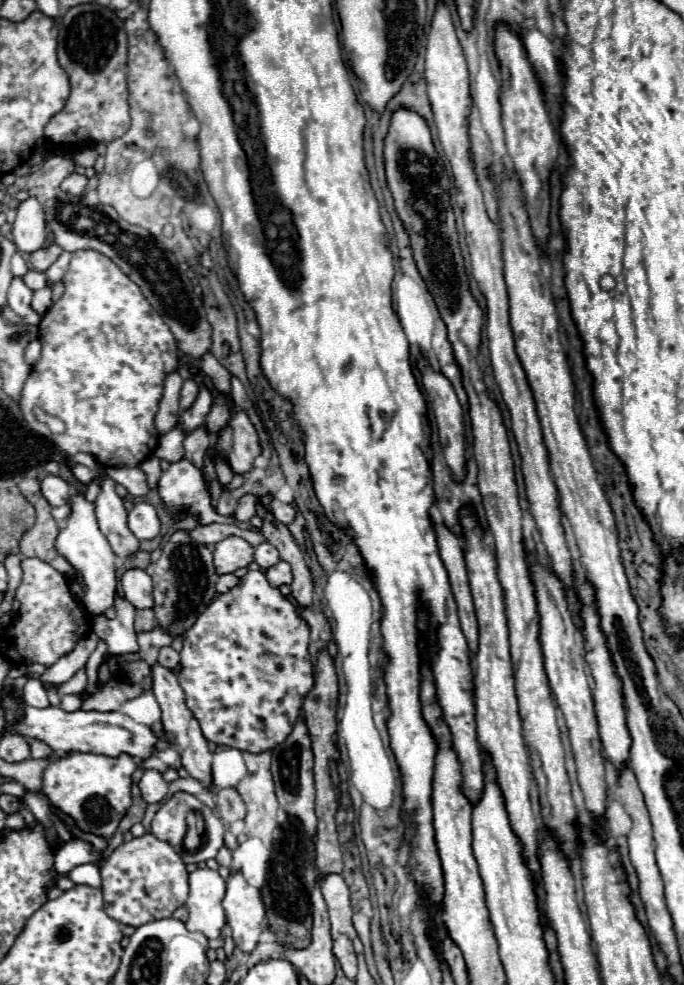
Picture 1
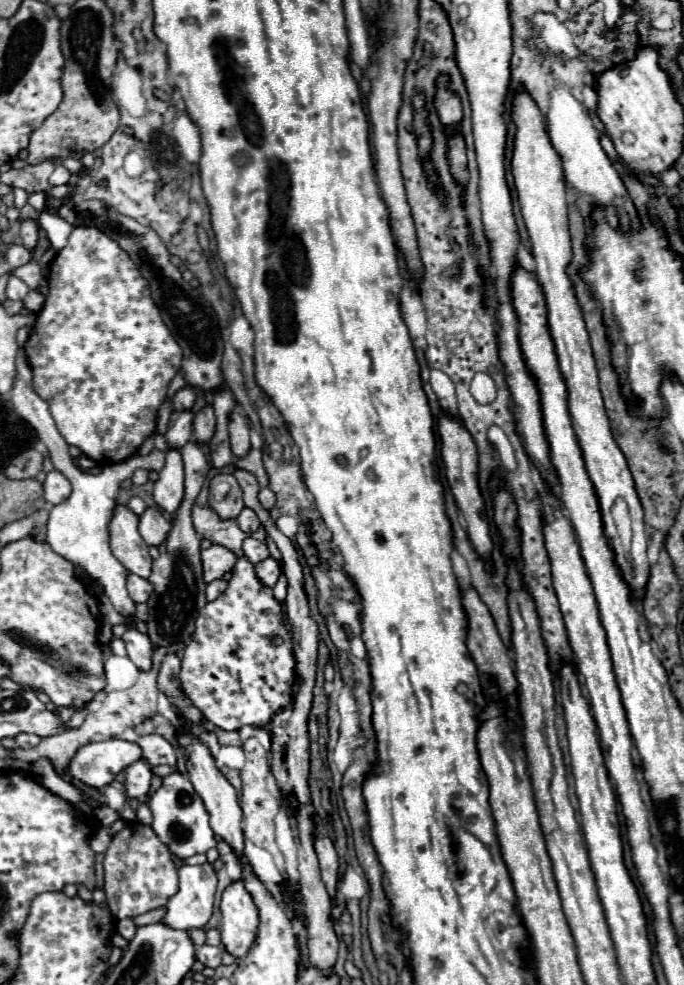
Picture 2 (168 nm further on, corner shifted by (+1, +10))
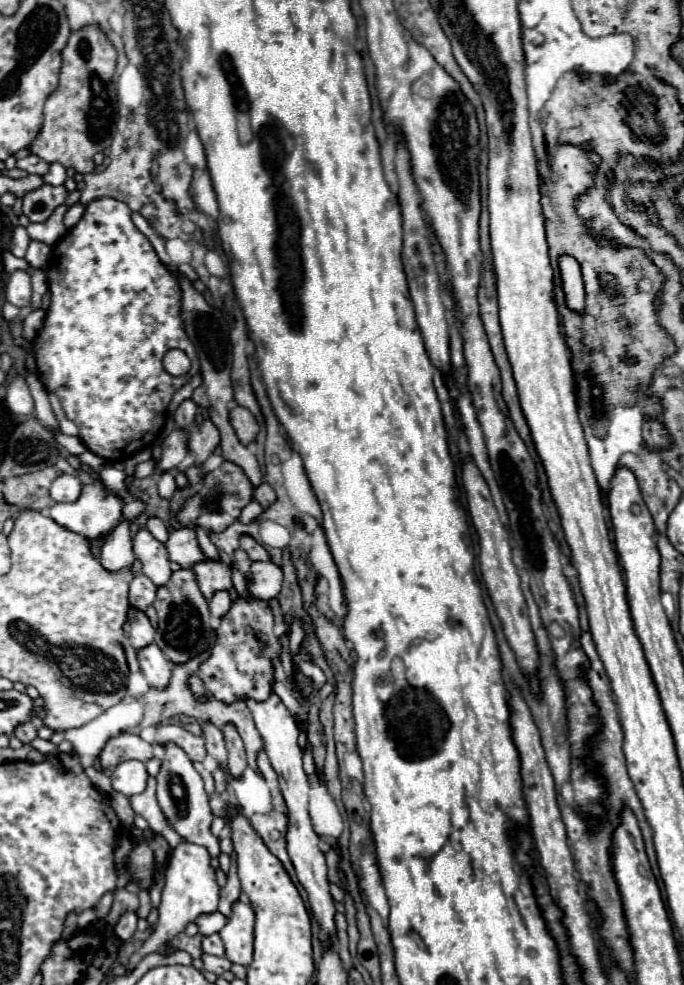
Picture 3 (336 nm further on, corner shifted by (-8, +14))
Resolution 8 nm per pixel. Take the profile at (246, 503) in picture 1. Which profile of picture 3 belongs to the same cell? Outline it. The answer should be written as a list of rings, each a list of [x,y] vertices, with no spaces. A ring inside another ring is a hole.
[[[228,460],[220,464],[220,468],[208,472],[202,480],[202,488],[192,494],[188,500],[184,500],[182,508],[176,512],[176,522],[182,528],[204,528],[208,532],[222,532],[226,530],[234,520],[238,520],[240,510],[252,500],[250,498],[252,484],[244,470]]]

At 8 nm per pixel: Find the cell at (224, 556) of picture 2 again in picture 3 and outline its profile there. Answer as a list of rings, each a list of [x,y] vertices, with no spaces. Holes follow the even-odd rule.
[[[216,560],[202,562],[202,564],[194,566],[192,572],[196,574],[200,592],[206,600],[210,600],[220,590],[230,590],[232,588],[230,566],[224,564],[224,562],[216,562]]]

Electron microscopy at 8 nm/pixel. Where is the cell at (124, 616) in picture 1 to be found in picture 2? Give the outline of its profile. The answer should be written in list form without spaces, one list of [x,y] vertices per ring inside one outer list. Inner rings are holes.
[[[129,628],[121,640],[127,646],[127,656],[137,664],[139,670],[149,670],[151,666],[151,654],[153,654],[153,644],[147,634],[141,634],[137,628]]]

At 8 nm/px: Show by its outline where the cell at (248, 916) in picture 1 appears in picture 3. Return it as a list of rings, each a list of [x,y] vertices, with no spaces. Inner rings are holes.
[[[238,900],[232,906],[232,918],[220,930],[220,938],[226,946],[226,958],[232,964],[248,966],[252,962],[254,942],[254,910],[246,900]]]

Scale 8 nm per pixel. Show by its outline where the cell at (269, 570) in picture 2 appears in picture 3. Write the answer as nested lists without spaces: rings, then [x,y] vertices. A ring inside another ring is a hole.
[[[252,562],[246,576],[248,592],[258,600],[272,600],[280,594],[282,586],[282,570],[268,562]]]

